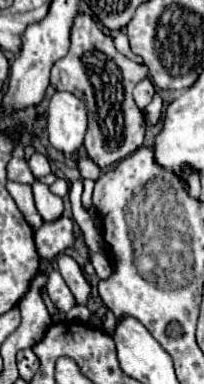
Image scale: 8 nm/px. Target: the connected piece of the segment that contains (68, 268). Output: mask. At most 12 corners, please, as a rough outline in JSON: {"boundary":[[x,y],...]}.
{"boundary":[[56,257],[58,271],[76,297],[86,305],[90,285],[72,257]]}

